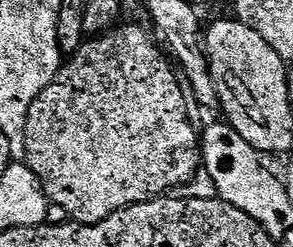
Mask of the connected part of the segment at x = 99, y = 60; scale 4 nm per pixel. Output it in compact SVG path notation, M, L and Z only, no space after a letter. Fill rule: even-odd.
M122 24L101 36L91 37L65 59L58 77L42 89L40 96L32 100L32 108L28 108L24 162L39 178L47 199L60 204L73 221L86 226L102 222L129 206L165 195L173 186L189 181L199 170L200 134L197 129L194 131L186 111L187 91L171 59L158 46L154 46L142 26Z

